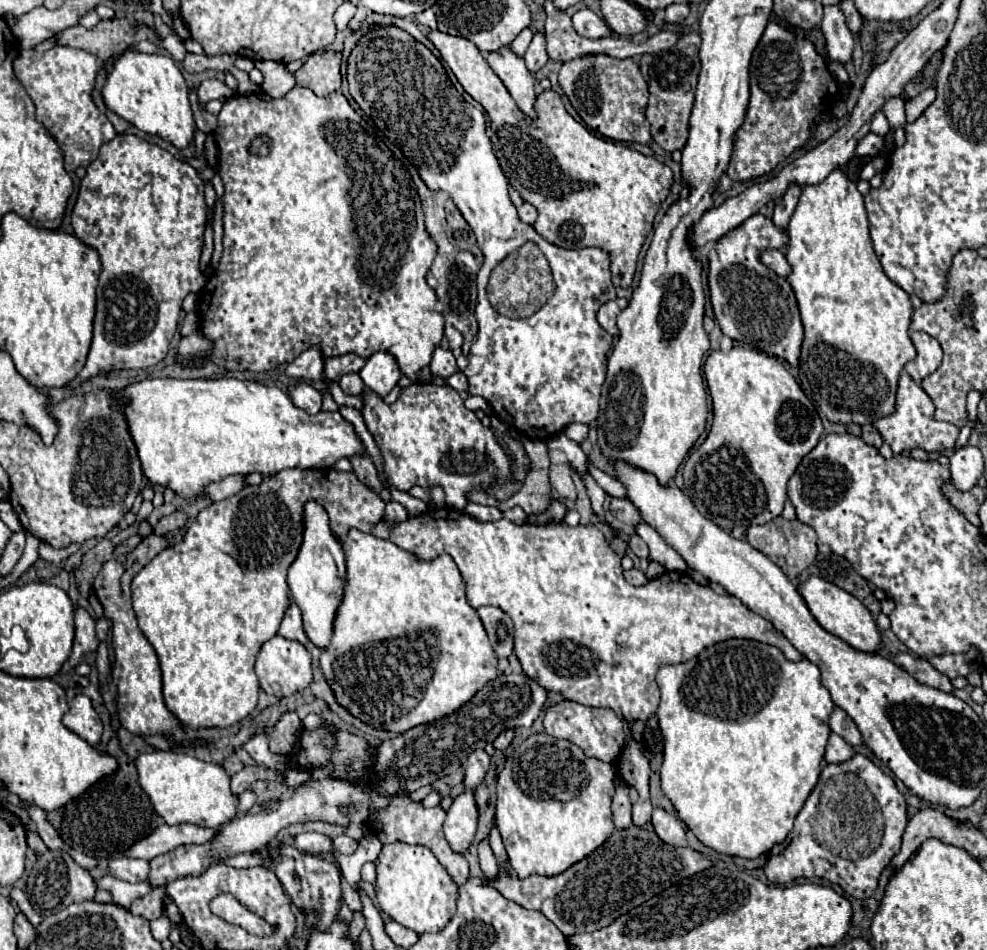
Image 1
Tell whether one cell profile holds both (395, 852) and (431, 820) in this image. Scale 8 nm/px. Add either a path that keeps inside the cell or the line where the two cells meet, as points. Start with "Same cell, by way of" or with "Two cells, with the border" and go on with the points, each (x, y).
Two cells, with the border (383, 844), (400, 842), (407, 843), (408, 845), (428, 847), (434, 853), (436, 859), (440, 861), (441, 865), (456, 880), (456, 883), (460, 885)

